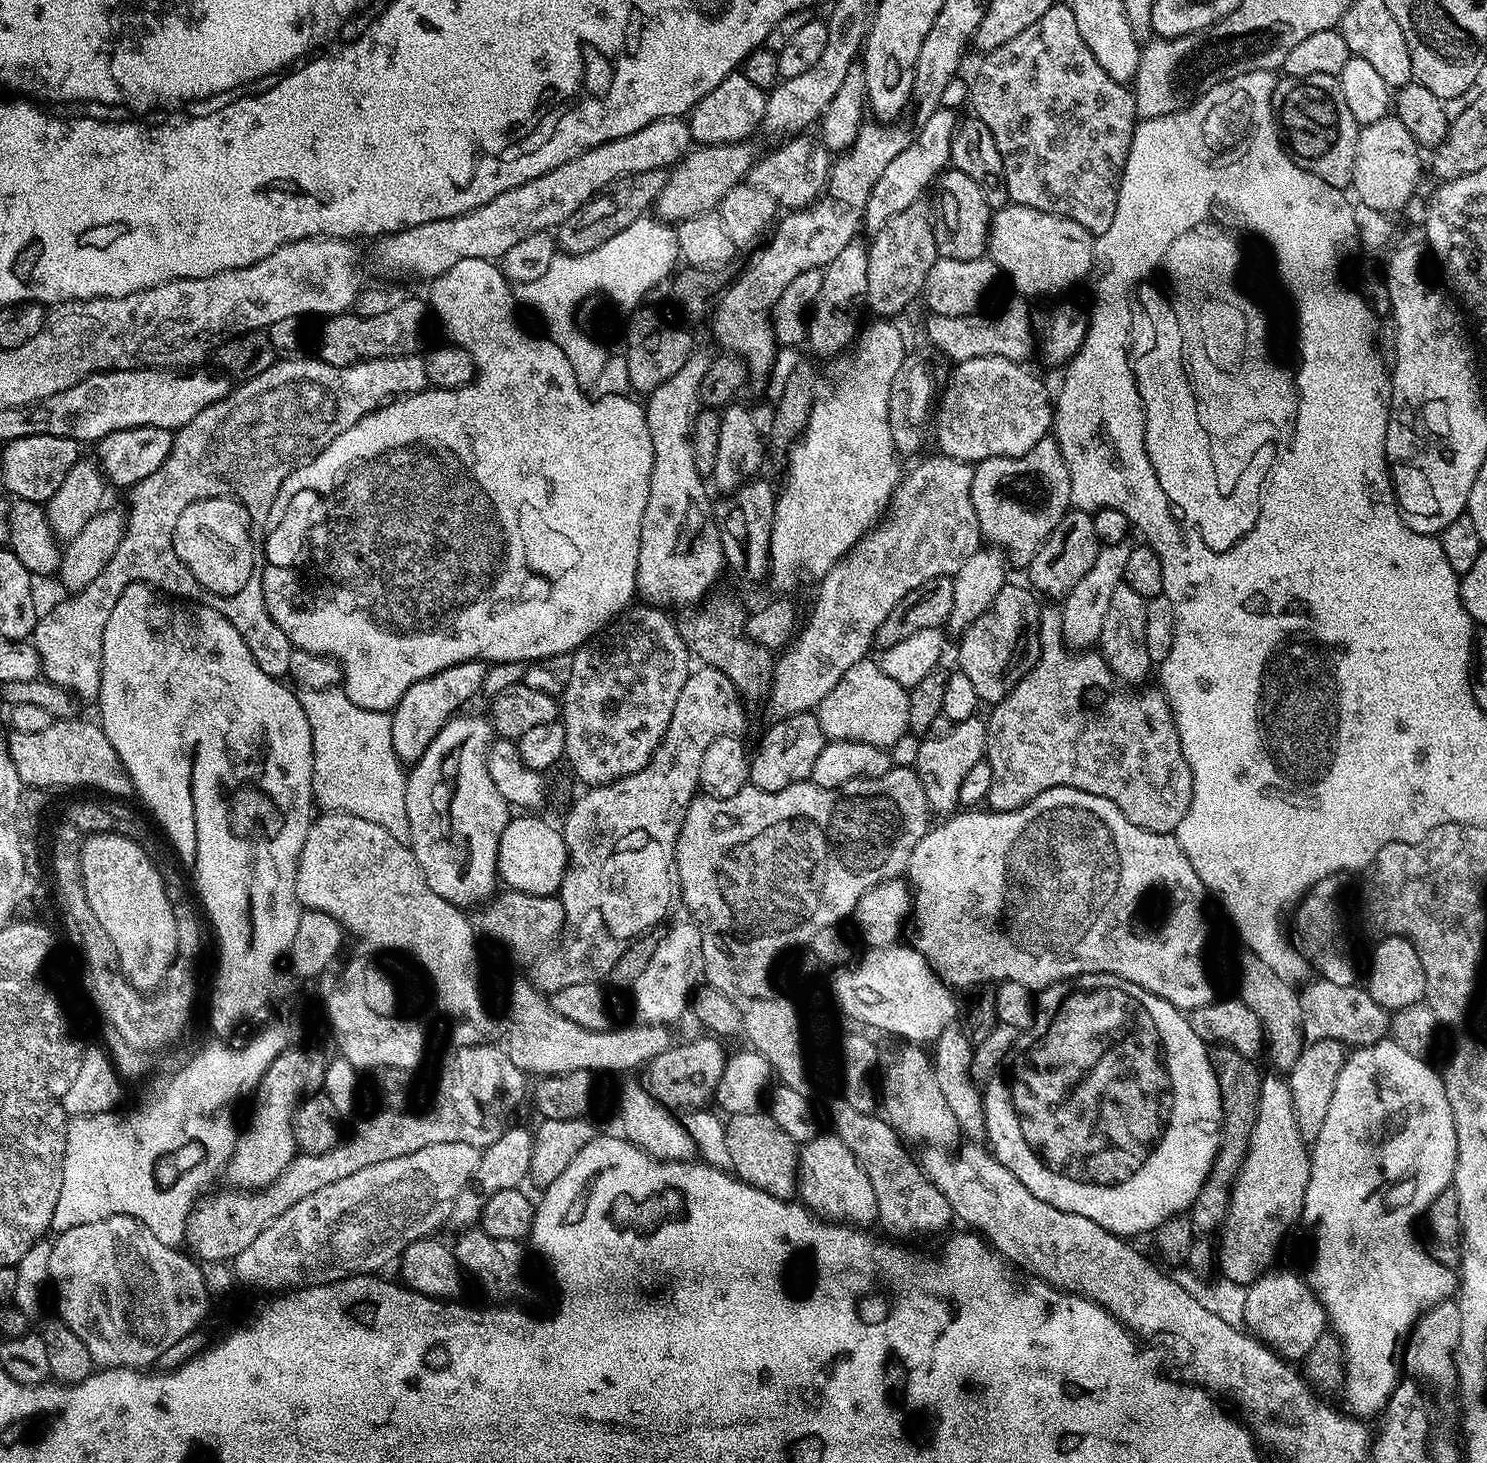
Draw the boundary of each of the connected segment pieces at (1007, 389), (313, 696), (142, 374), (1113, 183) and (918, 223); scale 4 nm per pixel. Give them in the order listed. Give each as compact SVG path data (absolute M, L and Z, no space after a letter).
M979 356L959 361L952 372L952 381L944 392L944 405L940 408L940 425L936 428L939 451L955 460L965 460L977 465L986 458L1021 456L1032 449L1038 441L1049 435L1054 424L1054 404L1050 392L1032 372L1024 369L1023 363L1007 360L1001 356Z
M339 687L310 689L299 693L300 705L306 710L312 727L312 790L317 805L329 812L349 812L352 816L366 818L398 838L398 842L411 845L410 814L406 812L408 781L405 769L396 757L392 745L392 718L387 712L366 710L354 702Z
M131 368L121 372L95 372L93 376L35 405L35 435L98 442L106 434L127 428L150 426L175 430L230 391L229 377L223 374L211 376L200 371L204 370Z
M1057 2L1050 10L1046 10L1046 14L1042 14L1042 18L1038 18L1038 22L1034 22L1034 26L1026 26L1026 30L1018 34L1018 38L1010 38L1010 42L1006 42L1002 47L993 48L983 59L984 65L980 68L980 77L977 78L976 84L974 80L970 88L970 108L976 111L977 118L981 120L979 123L988 128L997 144L997 150L1003 156L1002 183L1004 182L1008 187L1007 199L1014 204L1024 204L1034 210L1070 218L1078 222L1078 226L1082 226L1093 234L1110 230L1110 222L1114 222L1114 210L1118 202L1120 175L1124 173L1124 163L1138 123L1136 97L1125 85L1112 80L1110 74L1102 70L1102 66L1098 66L1094 54L1090 54L1086 42L1082 42L1082 34L1078 34L1078 22L1074 18L1071 7L1067 3Z
M917 202L912 207L894 214L881 227L875 229L872 242L867 245L868 262L866 264L866 286L864 296L868 304L880 318L896 318L900 311L921 295L926 274L938 258L936 252L936 232L932 229L932 220Z

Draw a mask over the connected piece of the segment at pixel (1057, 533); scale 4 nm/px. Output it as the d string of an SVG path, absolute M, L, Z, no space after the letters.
M1070 510L1064 515L1062 522L1054 526L1038 554L1034 554L1034 558L1028 563L1027 583L1041 597L1063 598L1070 590L1074 590L1074 586L1078 586L1078 582L1082 582L1082 578L1086 578L1086 572L1090 570L1090 566L1094 566L1094 558L1098 558L1101 547L1100 539L1094 534L1092 513Z

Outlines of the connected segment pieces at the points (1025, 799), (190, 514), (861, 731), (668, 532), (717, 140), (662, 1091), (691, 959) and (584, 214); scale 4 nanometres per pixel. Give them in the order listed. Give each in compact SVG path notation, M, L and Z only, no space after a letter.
M1053 606L1053 608L1045 607L1040 614L1040 658L1037 660L1036 665L1030 669L1024 675L1021 680L1019 680L1016 684L1015 690L1006 697L1004 701L1000 704L995 705L994 712L996 712L997 720L996 720L996 728L994 724L994 731L990 736L990 743L987 745L987 762L989 766L992 768L992 777L990 778L990 790L988 791L988 798L986 801L987 807L991 809L993 812L1013 812L1015 808L1020 808L1023 804L1029 804L1034 798L1038 798L1038 794L1042 794L1046 790L1050 790L1051 788L1077 788L1078 790L1086 790L1090 794L1098 794L1099 796L1105 796L1106 798L1110 798L1119 808L1122 810L1122 814L1126 814L1126 818L1130 822L1134 822L1134 826L1138 826L1139 828L1144 828L1148 832L1167 832L1167 833L1175 833L1176 827L1180 825L1182 822L1182 818L1186 818L1186 814L1188 813L1188 807L1190 806L1190 802L1192 801L1192 771L1190 770L1190 766L1186 762L1186 758L1182 754L1182 746L1180 745L1180 739L1178 738L1178 734L1176 733L1176 724L1172 720L1172 710L1168 707L1168 700L1165 698L1163 691L1157 690L1155 687L1148 688L1145 687L1143 690L1125 690L1118 683L1115 676L1113 676L1111 670L1108 668L1108 664L1104 660L1103 656L1100 655L1099 651L1096 650L1084 650L1077 654L1073 649L1069 648L1067 644L1064 642L1064 635L1060 632L1060 609L1059 607Z
M208 497L182 510L174 530L174 550L203 591L227 598L240 596L243 588L249 587L252 563L256 560L252 553L252 524L253 517L236 498Z
M865 658L857 662L856 665L850 666L837 680L837 684L824 698L822 698L819 705L814 709L818 722L822 726L825 737L828 740L853 740L854 742L862 742L863 744L869 744L870 746L878 746L885 750L892 750L892 747L903 738L904 735L909 735L910 729L908 727L908 719L910 718L910 702L908 701L909 689L903 688L898 682L894 682L894 678L889 678L886 673L884 673L879 663L875 659Z
M700 350L693 351L692 355L688 357L688 361L682 366L682 370L678 370L678 374L674 374L674 378L662 382L662 386L658 386L658 390L647 393L646 403L644 404L644 417L646 418L646 426L650 430L650 442L652 443L652 473L650 474L648 497L646 498L646 510L640 523L640 553L638 554L638 566L636 567L636 590L639 599L644 599L641 601L647 602L652 606L659 606L665 610L671 609L671 604L676 608L680 608L679 610L687 609L689 606L699 605L713 591L711 588L715 586L716 579L723 572L726 572L724 550L720 541L720 525L717 517L714 515L714 508L712 512L712 500L708 497L709 485L706 483L705 477L700 475L698 466L694 466L694 446L692 445L692 426L697 412L701 411L702 408L700 402L700 383L712 359L713 357L709 353L706 354L700 352Z
M743 71L731 72L706 98L698 101L687 117L688 128L692 131L693 141L697 145L738 144L749 139L755 128L759 129L764 123L764 111L768 97L765 89L754 86Z
M719 1039L692 1040L689 1044L669 1046L665 1052L643 1065L642 1087L669 1110L703 1109L716 1094L716 1087L724 1073L726 1051Z
M670 930L664 935L657 944L652 947L650 960L643 967L638 978L630 985L632 992L632 1004L636 1020L641 1024L673 1026L672 1024L691 1017L691 997L697 984L705 977L704 975L704 955L694 940L690 940L686 935L678 930Z
M668 168L642 170L638 174L623 176L607 184L602 194L597 194L578 206L578 210L574 210L574 214L570 214L570 218L566 218L566 222L555 229L554 239L559 251L569 256L581 256L590 250L598 250L598 246L602 246L602 242L609 238L614 238L614 234L622 234L626 226L630 226L655 205L658 194L662 194L662 188L666 186L668 173Z

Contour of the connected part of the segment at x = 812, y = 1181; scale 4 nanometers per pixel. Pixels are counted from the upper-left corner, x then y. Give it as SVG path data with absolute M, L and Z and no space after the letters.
M817 1134L813 1140L803 1145L798 1152L796 1166L798 1196L809 1212L821 1220L839 1222L844 1226L868 1226L877 1219L876 1195L870 1178L850 1154L848 1147L835 1134Z

